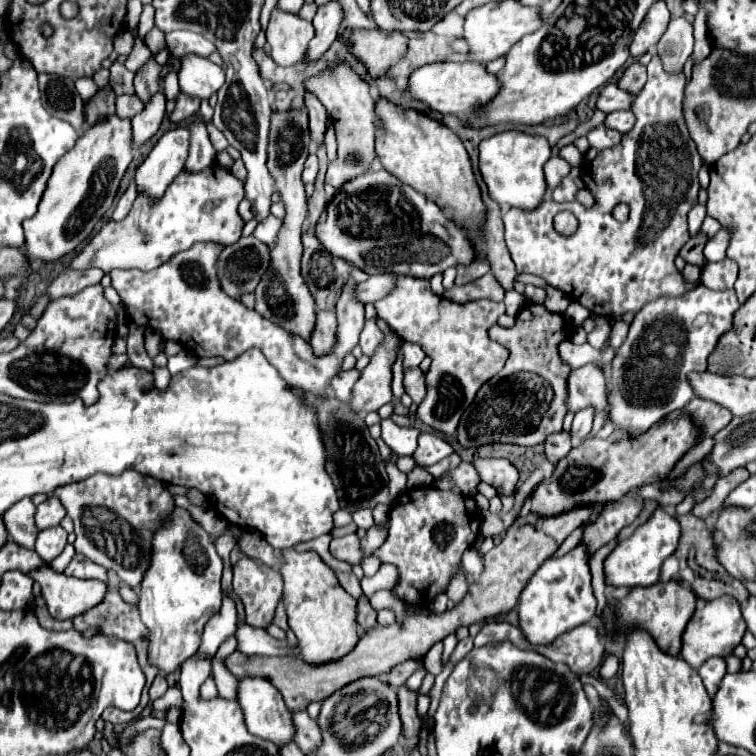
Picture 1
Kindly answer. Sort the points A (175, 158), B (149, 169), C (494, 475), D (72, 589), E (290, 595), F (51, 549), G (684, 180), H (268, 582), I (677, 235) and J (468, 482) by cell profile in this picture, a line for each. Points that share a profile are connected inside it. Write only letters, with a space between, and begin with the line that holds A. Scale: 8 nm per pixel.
A B
C
D
E
F
G I
H
J

